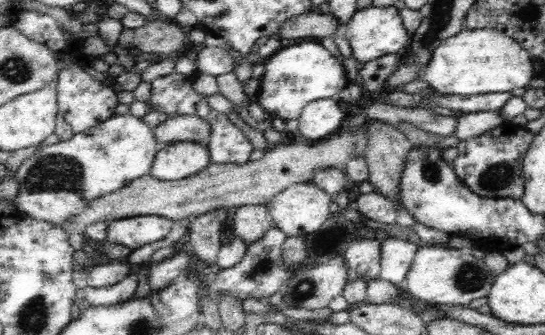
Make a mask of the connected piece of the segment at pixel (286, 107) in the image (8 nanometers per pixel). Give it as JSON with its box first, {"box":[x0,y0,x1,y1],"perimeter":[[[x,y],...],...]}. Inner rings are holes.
{"box":[256,40,347,120],"perimeter":[[[299,40],[285,43],[277,52],[263,60],[266,72],[256,103],[266,113],[282,120],[299,120],[302,109],[313,100],[334,98],[347,84],[341,62],[334,57],[319,40]]]}

